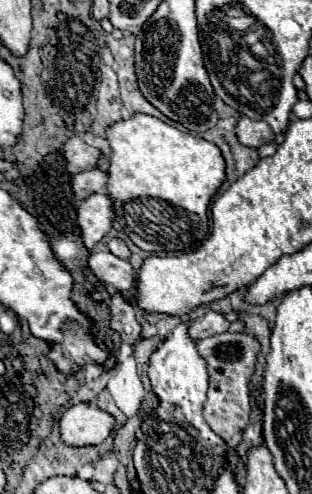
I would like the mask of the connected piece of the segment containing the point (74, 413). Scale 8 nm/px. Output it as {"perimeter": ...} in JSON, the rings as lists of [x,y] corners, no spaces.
{"perimeter":[[[79,403],[69,407],[59,419],[61,441],[69,447],[87,447],[103,443],[115,429],[115,419],[99,407]]]}

